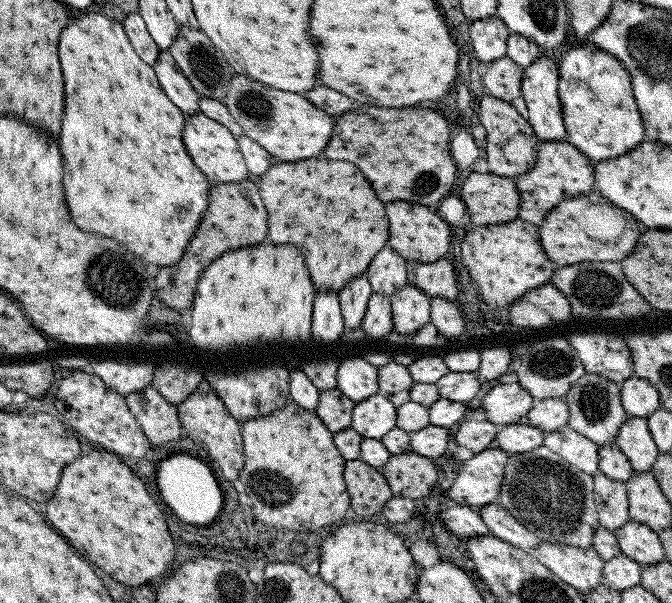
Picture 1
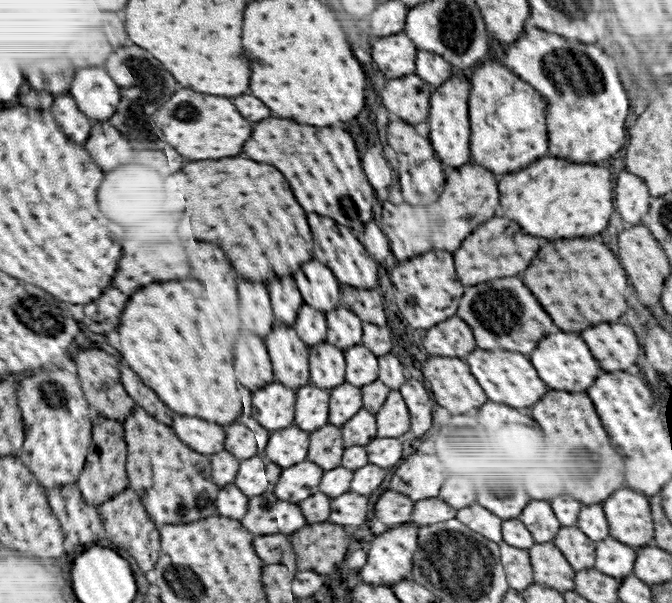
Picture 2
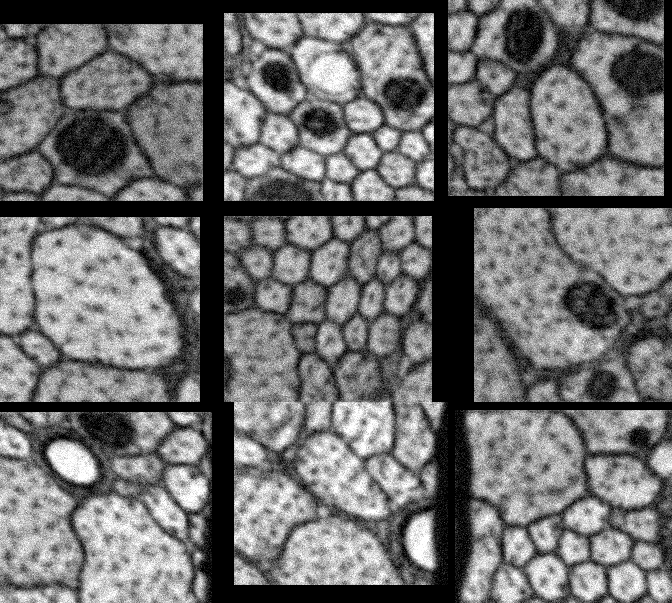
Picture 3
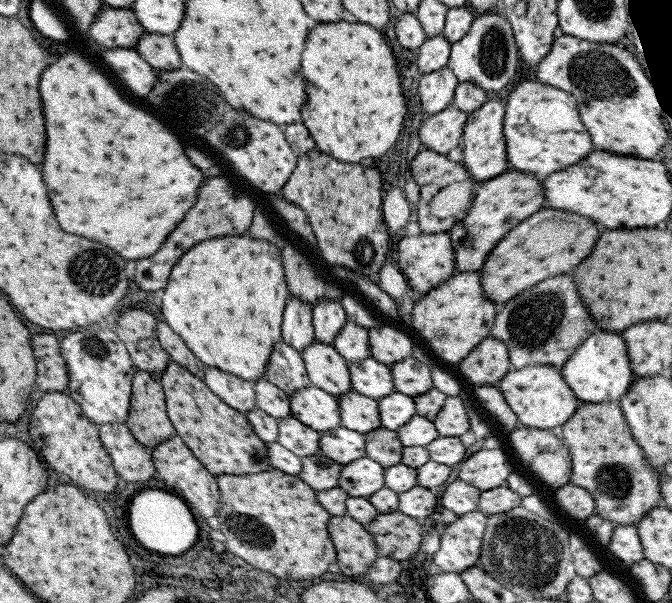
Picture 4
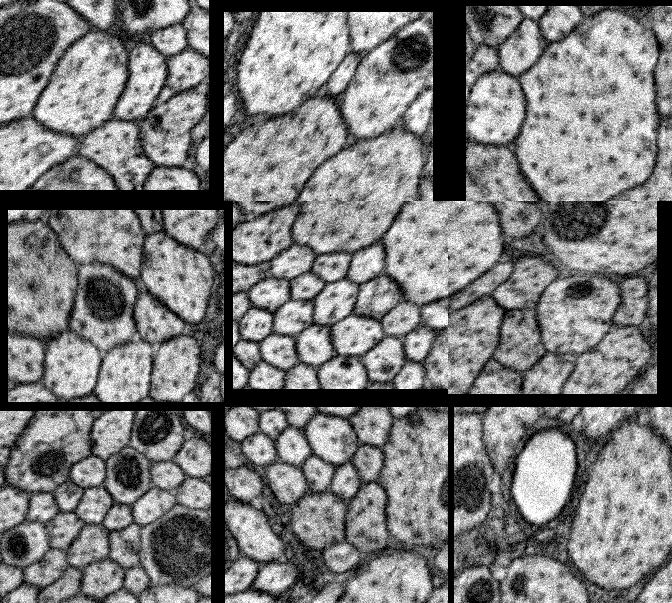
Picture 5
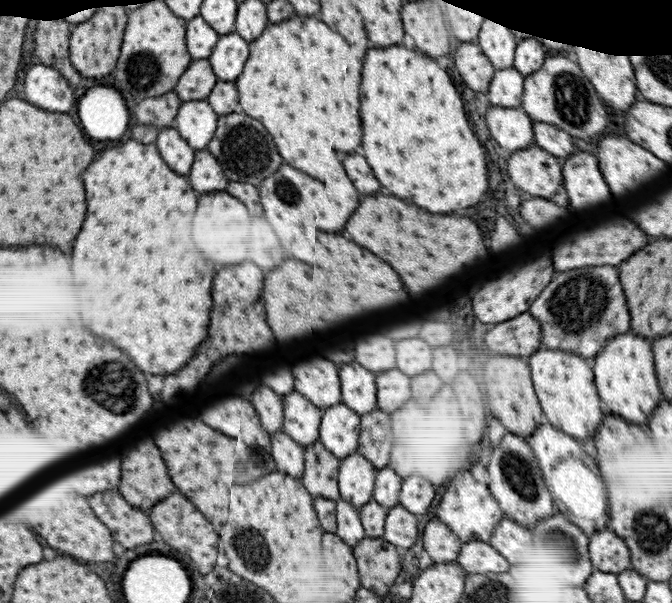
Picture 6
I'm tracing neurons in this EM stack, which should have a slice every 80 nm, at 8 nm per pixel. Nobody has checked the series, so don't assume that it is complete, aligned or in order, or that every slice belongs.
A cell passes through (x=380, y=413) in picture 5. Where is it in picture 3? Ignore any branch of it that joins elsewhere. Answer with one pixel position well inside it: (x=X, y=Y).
(x=307, y=304)

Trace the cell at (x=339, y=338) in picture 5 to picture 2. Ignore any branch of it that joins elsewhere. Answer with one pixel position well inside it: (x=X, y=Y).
(x=273, y=408)

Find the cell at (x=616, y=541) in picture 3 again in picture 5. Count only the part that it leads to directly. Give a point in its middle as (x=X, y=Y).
(x=270, y=293)

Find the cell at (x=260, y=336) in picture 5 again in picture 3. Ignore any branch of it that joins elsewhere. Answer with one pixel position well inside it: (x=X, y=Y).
(x=626, y=582)

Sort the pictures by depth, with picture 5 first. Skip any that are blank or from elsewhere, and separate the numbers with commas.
5, 1, 4, 2, 6, 3

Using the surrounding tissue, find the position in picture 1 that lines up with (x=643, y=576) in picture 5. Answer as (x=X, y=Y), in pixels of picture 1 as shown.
(x=98, y=568)

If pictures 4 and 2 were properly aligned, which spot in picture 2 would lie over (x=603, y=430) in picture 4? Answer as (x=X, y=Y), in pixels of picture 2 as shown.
(x=573, y=417)

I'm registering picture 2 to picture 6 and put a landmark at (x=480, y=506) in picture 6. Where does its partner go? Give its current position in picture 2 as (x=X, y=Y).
(x=430, y=471)

